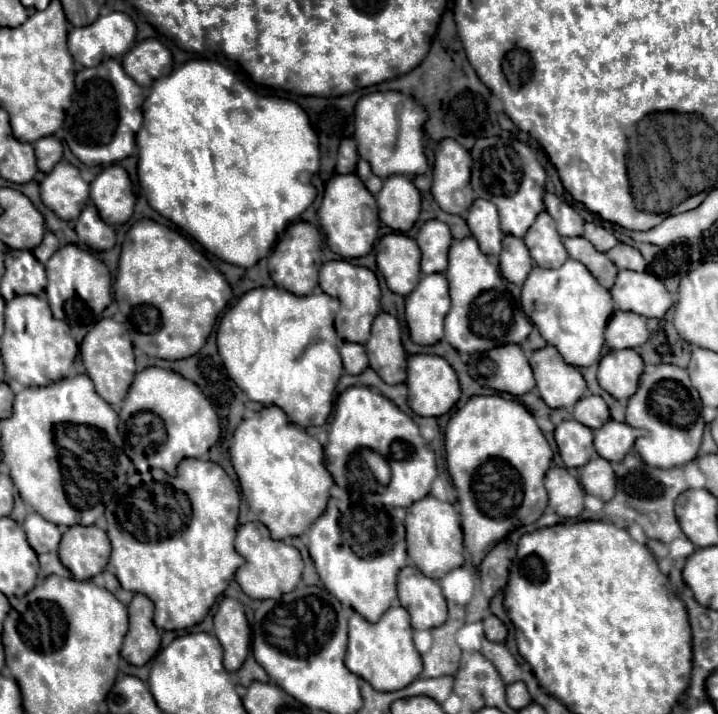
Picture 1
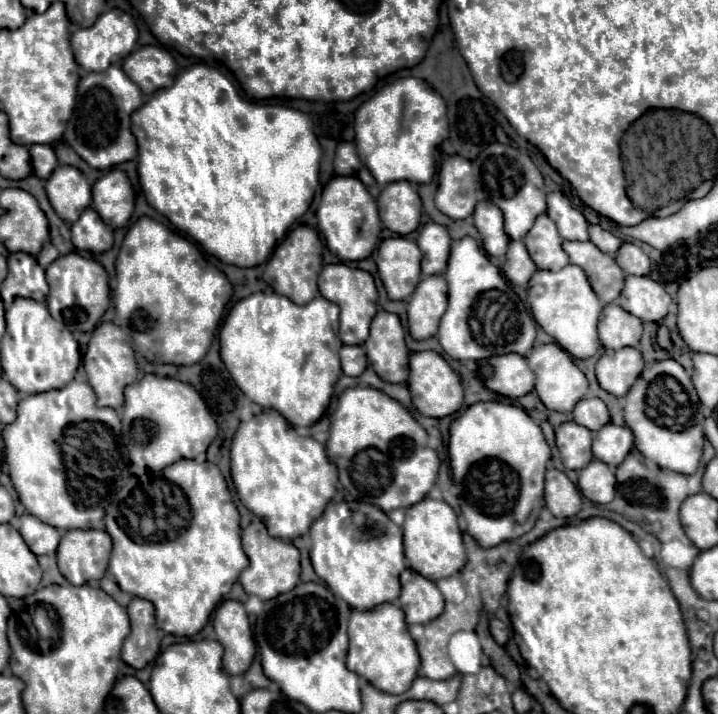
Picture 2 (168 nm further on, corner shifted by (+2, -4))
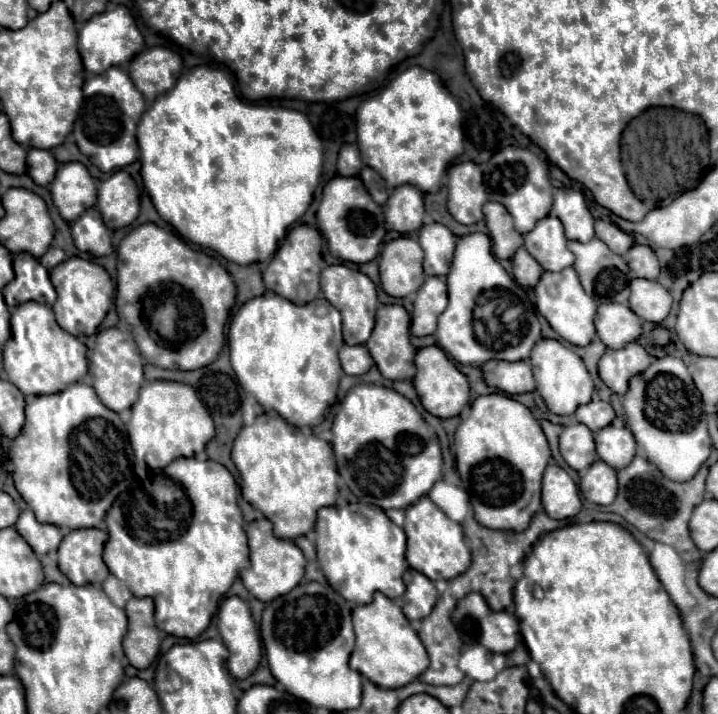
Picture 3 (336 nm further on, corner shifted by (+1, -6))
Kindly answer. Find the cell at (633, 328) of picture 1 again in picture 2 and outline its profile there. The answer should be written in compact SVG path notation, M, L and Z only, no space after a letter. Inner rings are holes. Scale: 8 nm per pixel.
M607 305L599 319L599 339L605 349L637 347L643 335L643 323L619 305Z

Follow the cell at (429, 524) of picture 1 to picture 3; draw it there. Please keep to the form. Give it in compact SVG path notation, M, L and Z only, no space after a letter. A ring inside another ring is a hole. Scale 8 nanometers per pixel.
M428 495L420 497L414 505L406 509L404 531L408 537L406 561L412 569L424 573L428 579L452 579L464 573L470 567L470 549L466 545L462 527L456 521L450 521L446 513L442 513Z

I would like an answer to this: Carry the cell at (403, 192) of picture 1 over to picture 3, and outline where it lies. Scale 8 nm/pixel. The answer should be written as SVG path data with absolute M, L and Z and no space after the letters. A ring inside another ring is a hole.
M400 185L384 203L386 223L398 233L412 233L422 227L424 195L412 185Z

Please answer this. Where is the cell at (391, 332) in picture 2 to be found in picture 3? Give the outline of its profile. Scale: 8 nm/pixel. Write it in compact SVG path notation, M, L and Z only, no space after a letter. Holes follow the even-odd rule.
M382 305L376 313L376 327L370 335L370 341L366 341L366 347L378 365L380 373L386 379L398 381L398 379L412 379L414 369L414 355L416 347L410 343L410 315L402 305Z

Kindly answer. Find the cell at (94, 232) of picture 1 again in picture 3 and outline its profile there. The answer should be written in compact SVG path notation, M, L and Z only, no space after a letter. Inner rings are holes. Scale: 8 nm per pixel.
M86 209L78 221L72 223L72 239L80 251L86 251L94 257L110 255L112 249L112 231L104 225L98 209Z

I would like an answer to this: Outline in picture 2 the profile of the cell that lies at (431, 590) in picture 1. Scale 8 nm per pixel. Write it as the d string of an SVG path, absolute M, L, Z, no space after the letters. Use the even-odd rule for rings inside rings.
M413 569L401 573L401 609L409 625L425 625L443 613L443 595L437 585Z

